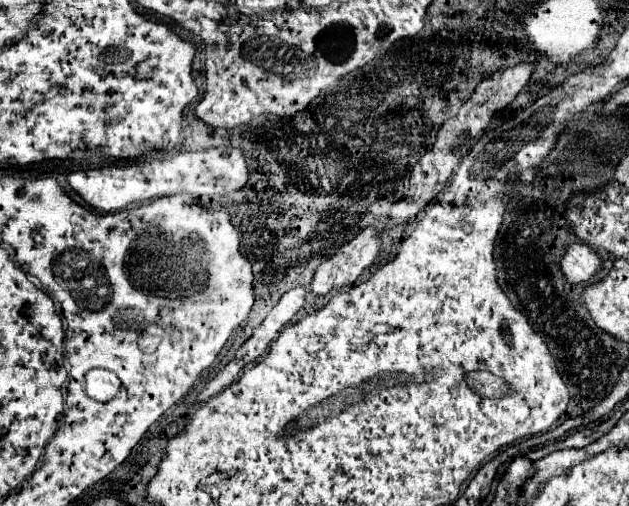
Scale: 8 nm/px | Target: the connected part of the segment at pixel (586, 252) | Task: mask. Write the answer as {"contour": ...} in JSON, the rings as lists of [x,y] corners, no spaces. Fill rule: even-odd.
{"contour":[[[575,243],[567,249],[565,257],[561,259],[561,271],[571,283],[585,283],[595,275],[601,267],[599,255],[583,243]]]}

